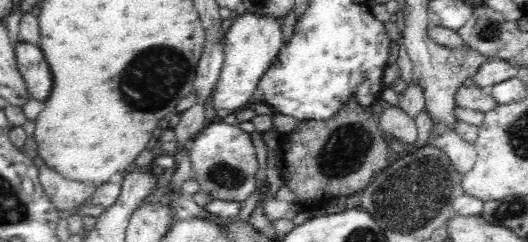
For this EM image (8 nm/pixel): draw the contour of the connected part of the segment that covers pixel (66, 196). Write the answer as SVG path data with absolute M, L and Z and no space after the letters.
M40 166L39 181L53 205L58 209L72 210L93 197L98 188L81 182L65 181L61 175L53 175L46 166Z

